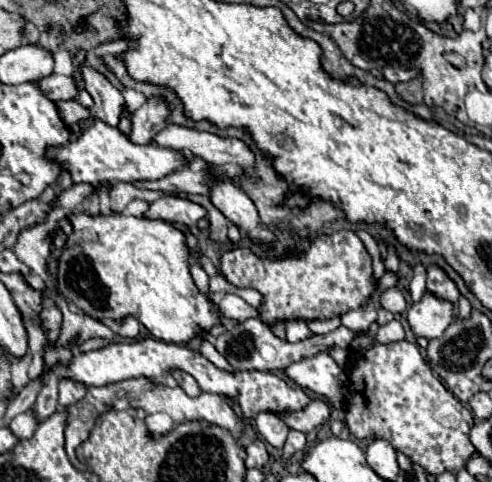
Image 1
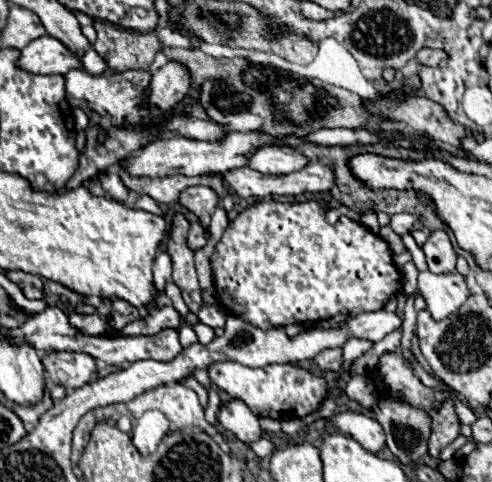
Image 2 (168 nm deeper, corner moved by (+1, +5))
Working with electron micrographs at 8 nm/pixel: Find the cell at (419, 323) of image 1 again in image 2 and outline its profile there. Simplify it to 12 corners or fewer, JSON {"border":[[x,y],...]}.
{"border":[[458,272],[418,274],[418,290],[434,320],[468,300]]}

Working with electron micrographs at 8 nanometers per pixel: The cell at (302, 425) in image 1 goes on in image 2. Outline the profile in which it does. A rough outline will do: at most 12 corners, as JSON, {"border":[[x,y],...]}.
{"border":[[348,338],[344,344],[342,370],[350,368],[356,356],[362,356],[374,342]]}

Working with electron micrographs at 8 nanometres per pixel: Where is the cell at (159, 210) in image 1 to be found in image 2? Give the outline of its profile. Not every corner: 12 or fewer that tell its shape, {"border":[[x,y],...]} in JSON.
{"border":[[192,186],[180,194],[186,210],[208,226],[218,194],[208,186]]}

